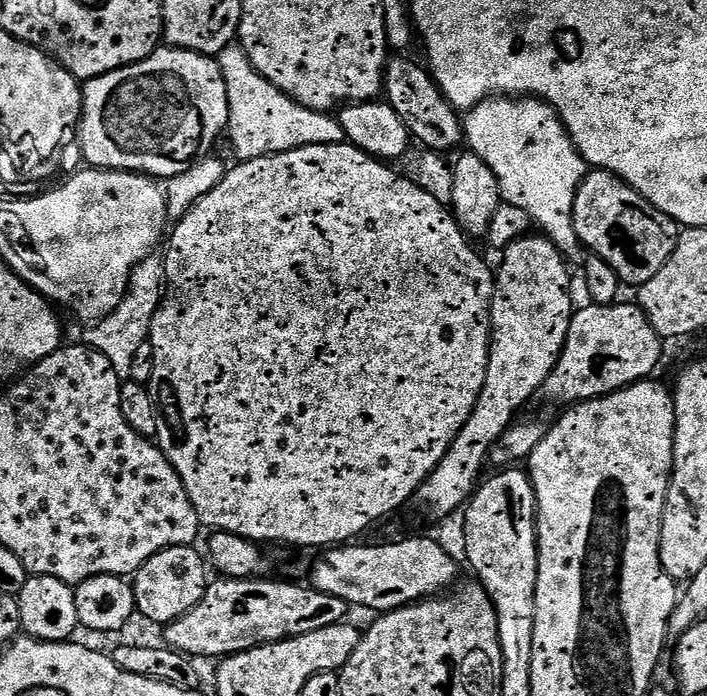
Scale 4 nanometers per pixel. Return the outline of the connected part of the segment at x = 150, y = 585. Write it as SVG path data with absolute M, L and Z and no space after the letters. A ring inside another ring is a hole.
M192 546L183 548L167 548L158 554L154 554L154 558L150 558L142 567L134 573L134 591L136 593L136 612L144 615L146 619L153 620L159 626L167 626L172 621L185 616L194 606L198 606L198 602L204 597L204 591L208 589L210 583L210 575L204 569L204 560L196 553L197 549Z

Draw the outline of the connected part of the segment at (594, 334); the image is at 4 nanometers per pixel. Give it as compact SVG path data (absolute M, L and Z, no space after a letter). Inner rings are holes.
M585 303L585 308L577 307L572 314L570 330L564 343L562 354L550 374L546 378L542 389L542 396L548 400L553 400L560 406L571 406L582 400L599 400L618 390L628 388L631 384L638 383L639 380L649 379L652 372L660 364L660 359L664 356L665 341L660 339L660 335L650 326L646 314L641 310L639 303L622 304L594 304Z

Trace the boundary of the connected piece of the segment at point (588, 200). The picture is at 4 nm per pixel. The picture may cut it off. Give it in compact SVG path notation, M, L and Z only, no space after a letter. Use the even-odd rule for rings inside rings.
M589 171L574 198L574 230L593 256L601 256L625 285L650 282L674 254L681 225L658 210L613 172Z

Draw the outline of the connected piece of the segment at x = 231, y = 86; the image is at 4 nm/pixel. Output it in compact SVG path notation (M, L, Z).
M229 46L218 54L222 78L226 82L226 98L228 99L228 127L227 139L232 139L236 147L236 160L243 162L273 156L279 152L289 152L302 146L314 146L315 144L342 144L345 143L344 131L339 119L333 118L326 112L315 112L298 102L294 102L278 86L274 86L248 60L247 54L239 46Z

